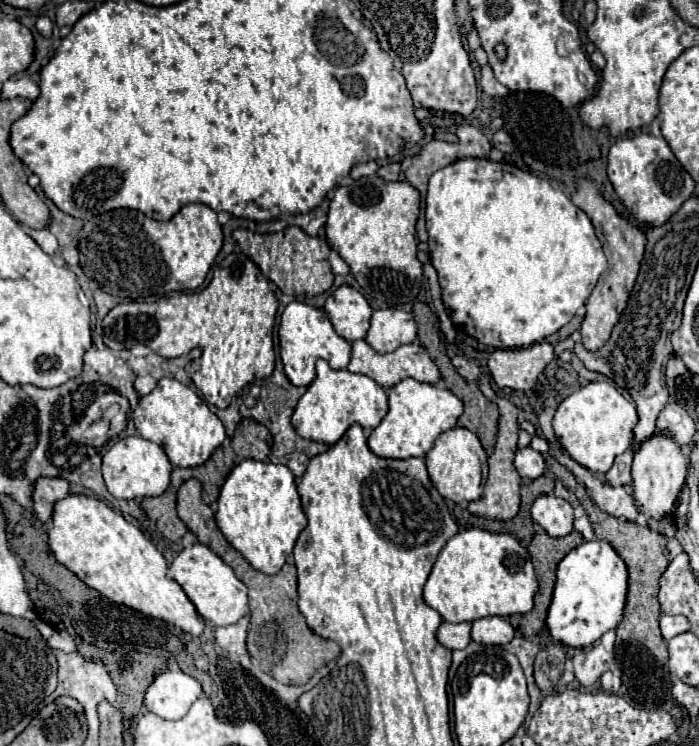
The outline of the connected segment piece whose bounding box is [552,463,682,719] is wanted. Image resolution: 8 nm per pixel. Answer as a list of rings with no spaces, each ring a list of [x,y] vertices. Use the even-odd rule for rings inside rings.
[[[558,463],[558,471],[552,471],[570,491],[574,489],[576,497],[584,501],[584,509],[588,513],[588,519],[592,523],[592,529],[598,539],[608,541],[616,553],[622,557],[622,561],[628,567],[628,593],[626,593],[626,607],[624,607],[624,619],[616,627],[616,659],[622,669],[622,683],[628,689],[630,699],[648,711],[668,711],[676,719],[680,717],[680,705],[674,703],[672,697],[672,679],[668,671],[668,649],[666,641],[660,635],[658,619],[660,619],[660,603],[656,599],[658,593],[658,579],[668,567],[668,551],[666,551],[666,537],[660,533],[650,531],[646,525],[636,525],[626,519],[616,519],[604,511],[600,511],[590,499],[586,503],[586,491],[574,481],[572,473],[566,471]]]

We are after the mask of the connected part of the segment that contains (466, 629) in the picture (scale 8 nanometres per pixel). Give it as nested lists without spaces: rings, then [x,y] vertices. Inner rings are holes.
[[[446,623],[438,627],[436,639],[446,647],[446,649],[464,649],[470,643],[470,623]]]

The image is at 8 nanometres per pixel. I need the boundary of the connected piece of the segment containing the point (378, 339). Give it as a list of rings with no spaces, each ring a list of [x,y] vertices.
[[[378,309],[372,313],[366,343],[378,353],[390,353],[416,339],[414,317],[400,309]]]

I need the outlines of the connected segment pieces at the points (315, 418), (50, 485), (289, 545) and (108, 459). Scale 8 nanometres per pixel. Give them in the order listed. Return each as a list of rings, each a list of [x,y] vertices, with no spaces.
[[[320,359],[316,361],[316,379],[310,383],[310,387],[300,397],[294,409],[292,425],[296,433],[304,439],[334,445],[354,423],[358,423],[366,431],[372,431],[374,427],[378,427],[378,423],[384,419],[386,413],[388,413],[388,395],[376,381],[372,381],[366,375],[350,373],[348,369],[334,371],[324,359]]]
[[[38,477],[34,481],[32,501],[34,501],[34,513],[36,517],[48,525],[52,519],[52,505],[58,499],[64,499],[70,493],[68,481],[62,477]]]
[[[246,459],[232,469],[220,489],[216,511],[218,529],[254,569],[266,575],[274,575],[282,569],[306,521],[294,475],[286,465]]]
[[[132,435],[126,439],[116,441],[102,457],[102,475],[106,481],[108,491],[116,499],[136,499],[136,497],[156,497],[164,493],[170,483],[172,465],[160,449],[160,445],[142,439],[140,435]]]

